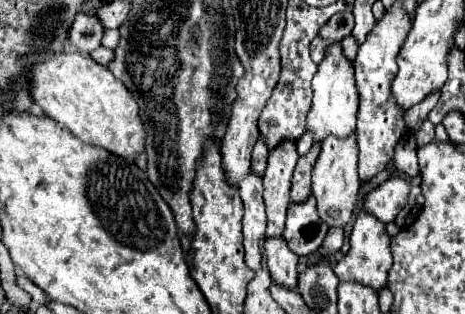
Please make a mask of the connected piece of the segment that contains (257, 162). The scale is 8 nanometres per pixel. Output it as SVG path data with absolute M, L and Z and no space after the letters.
M260 139L252 151L252 173L262 177L264 169L266 169L266 159L268 159L268 149L266 149L266 143L262 143L262 139Z

